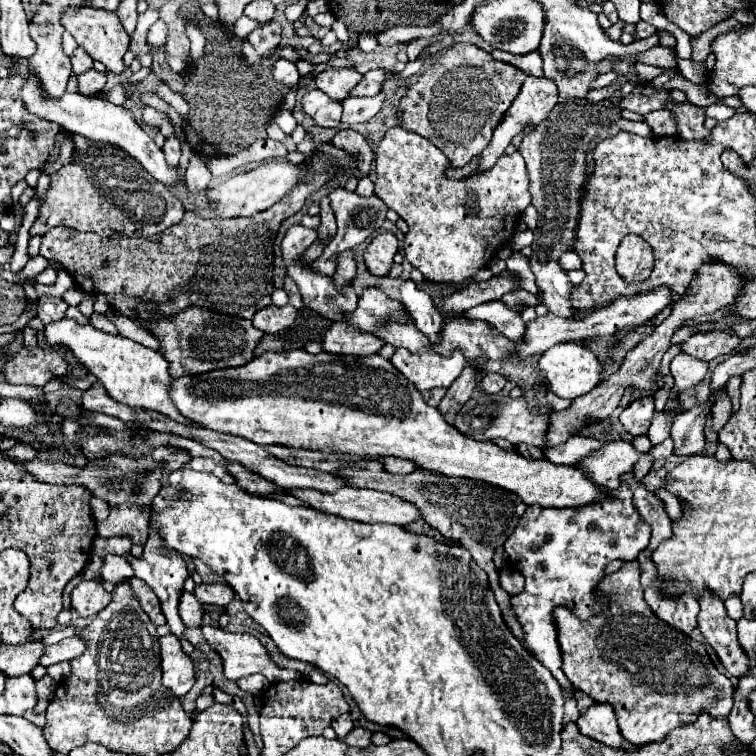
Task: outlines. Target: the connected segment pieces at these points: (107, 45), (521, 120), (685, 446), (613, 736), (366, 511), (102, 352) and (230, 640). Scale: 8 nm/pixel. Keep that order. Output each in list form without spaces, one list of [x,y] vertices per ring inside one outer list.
[[[78,6],[78,8],[66,8],[66,12],[62,12],[60,20],[62,20],[64,30],[74,36],[78,46],[84,48],[94,60],[100,60],[108,68],[108,72],[122,74],[126,70],[122,56],[130,46],[130,38],[126,34],[120,18],[116,16],[116,12],[108,12],[108,10],[92,8],[92,6]]]
[[[528,76],[526,82],[522,84],[522,92],[518,92],[518,98],[514,100],[514,104],[506,110],[506,116],[504,120],[498,124],[498,128],[494,130],[494,136],[490,140],[490,144],[486,146],[486,150],[480,154],[482,156],[482,164],[478,168],[478,172],[484,172],[488,168],[494,166],[494,162],[504,154],[506,146],[510,144],[510,140],[520,132],[524,130],[526,126],[536,126],[536,124],[542,124],[548,116],[548,112],[554,108],[554,104],[558,102],[558,90],[556,90],[556,84],[550,80],[550,78],[536,78],[536,76]]]
[[[710,398],[706,404],[698,404],[688,412],[680,412],[674,420],[670,438],[674,440],[674,454],[688,458],[704,450],[704,426],[706,414],[710,412]]]
[[[594,702],[592,706],[588,706],[580,718],[578,718],[578,728],[582,734],[606,744],[606,746],[612,746],[612,748],[624,748],[624,750],[636,750],[630,742],[626,742],[622,736],[620,736],[620,730],[618,730],[618,724],[616,724],[616,718],[612,714],[612,708],[608,704],[598,704]]]
[[[296,488],[296,490],[288,490],[292,492],[296,498],[300,498],[302,502],[306,502],[308,506],[334,514],[334,516],[344,516],[348,520],[356,520],[356,522],[368,522],[368,524],[396,524],[396,526],[408,526],[416,520],[422,518],[422,512],[418,512],[418,508],[414,508],[414,504],[406,504],[406,500],[398,500],[398,496],[390,496],[386,492],[378,492],[378,490],[368,490],[368,488],[340,488],[336,492],[320,492],[320,490],[306,490],[306,488]]]
[[[62,318],[62,320],[46,324],[44,336],[50,346],[68,348],[76,356],[76,360],[86,368],[86,372],[92,374],[98,382],[102,382],[102,386],[106,388],[108,396],[114,402],[120,402],[120,404],[126,404],[132,408],[156,410],[176,422],[192,424],[178,412],[178,408],[174,406],[174,402],[168,396],[172,378],[168,376],[168,360],[160,352],[146,348],[134,340],[128,340],[120,334],[114,336],[114,334],[102,332],[102,330],[94,328],[92,324],[82,326],[72,318]]]
[[[202,626],[202,632],[204,632],[204,638],[208,644],[212,644],[212,648],[216,648],[222,656],[222,662],[224,662],[224,676],[230,678],[230,680],[240,680],[244,676],[250,676],[250,674],[262,674],[266,676],[270,682],[282,682],[282,680],[302,680],[304,676],[296,670],[286,670],[286,668],[280,668],[268,654],[266,646],[260,644],[258,638],[250,636],[250,634],[230,634],[230,632],[224,632],[220,628],[214,628],[214,626]]]

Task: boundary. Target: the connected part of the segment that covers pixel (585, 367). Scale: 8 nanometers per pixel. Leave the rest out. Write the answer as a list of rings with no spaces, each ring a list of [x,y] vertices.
[[[562,342],[562,344],[556,344],[554,348],[548,348],[538,360],[538,370],[540,374],[544,374],[544,380],[550,384],[550,390],[560,398],[568,398],[568,400],[574,400],[590,392],[598,384],[602,374],[602,366],[598,358],[586,346],[580,346],[574,342]]]

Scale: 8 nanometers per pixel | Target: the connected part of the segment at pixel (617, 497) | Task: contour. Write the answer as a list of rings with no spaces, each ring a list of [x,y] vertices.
[[[620,484],[612,494],[612,498],[588,504],[586,508],[540,508],[532,504],[504,544],[510,564],[526,580],[524,590],[510,598],[516,620],[522,624],[520,644],[552,672],[562,688],[572,692],[574,686],[562,672],[554,610],[558,606],[572,606],[582,612],[582,618],[588,618],[606,608],[608,598],[598,594],[606,566],[614,560],[636,560],[650,540],[650,526],[636,512],[628,484]]]

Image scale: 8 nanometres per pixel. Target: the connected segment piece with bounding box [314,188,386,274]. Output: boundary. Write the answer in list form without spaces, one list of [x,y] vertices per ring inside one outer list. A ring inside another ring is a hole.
[[[336,188],[336,190],[330,192],[328,198],[330,198],[330,206],[336,214],[338,232],[326,244],[324,254],[318,260],[314,260],[314,268],[320,270],[322,274],[334,274],[334,260],[338,260],[338,252],[344,252],[348,248],[354,248],[354,246],[362,244],[366,238],[374,236],[386,220],[386,204],[376,194],[370,196],[370,198],[362,198],[362,196],[356,196],[354,192],[346,192],[344,188]]]

